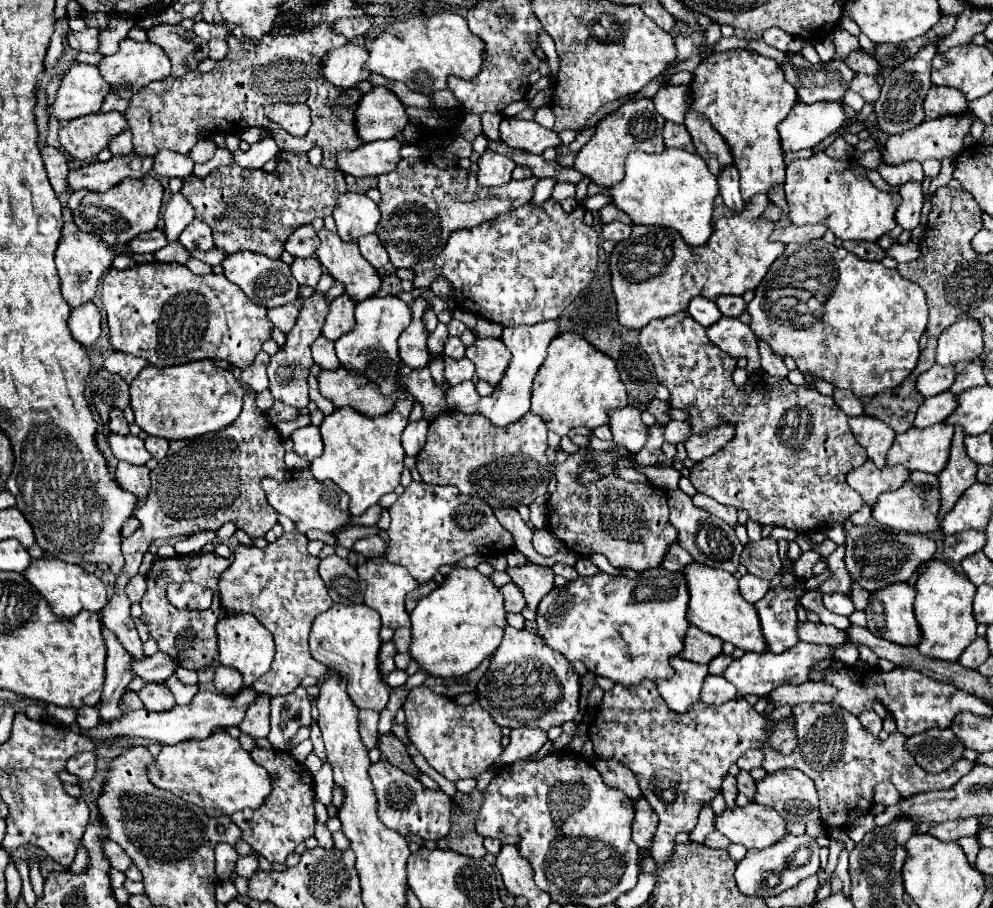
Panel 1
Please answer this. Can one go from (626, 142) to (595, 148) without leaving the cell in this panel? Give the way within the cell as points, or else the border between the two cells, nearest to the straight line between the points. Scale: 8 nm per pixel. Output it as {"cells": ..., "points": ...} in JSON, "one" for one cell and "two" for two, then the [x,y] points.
{"cells":"one","points":[[626,143]]}

